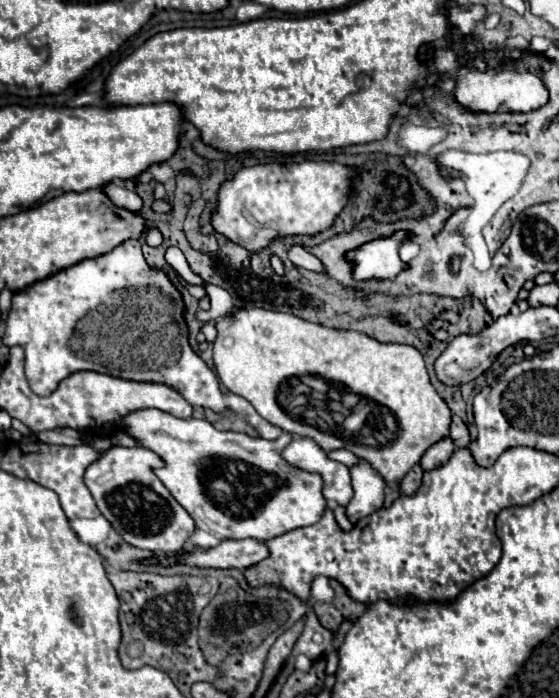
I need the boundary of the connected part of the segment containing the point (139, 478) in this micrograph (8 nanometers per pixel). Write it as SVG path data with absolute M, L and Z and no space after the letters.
M112 446L106 452L100 452L100 458L86 468L84 484L94 496L102 516L128 544L152 552L174 554L184 546L196 526L190 514L174 500L174 496L152 472L152 468L158 468L160 464L164 464L160 456L148 452L148 448Z

